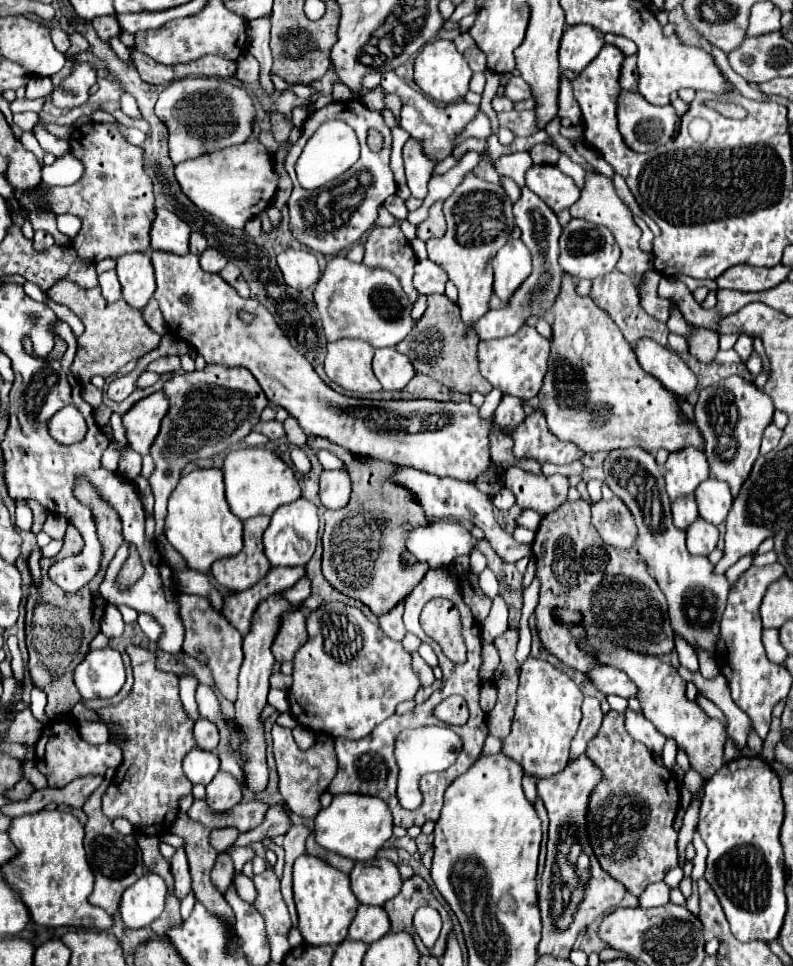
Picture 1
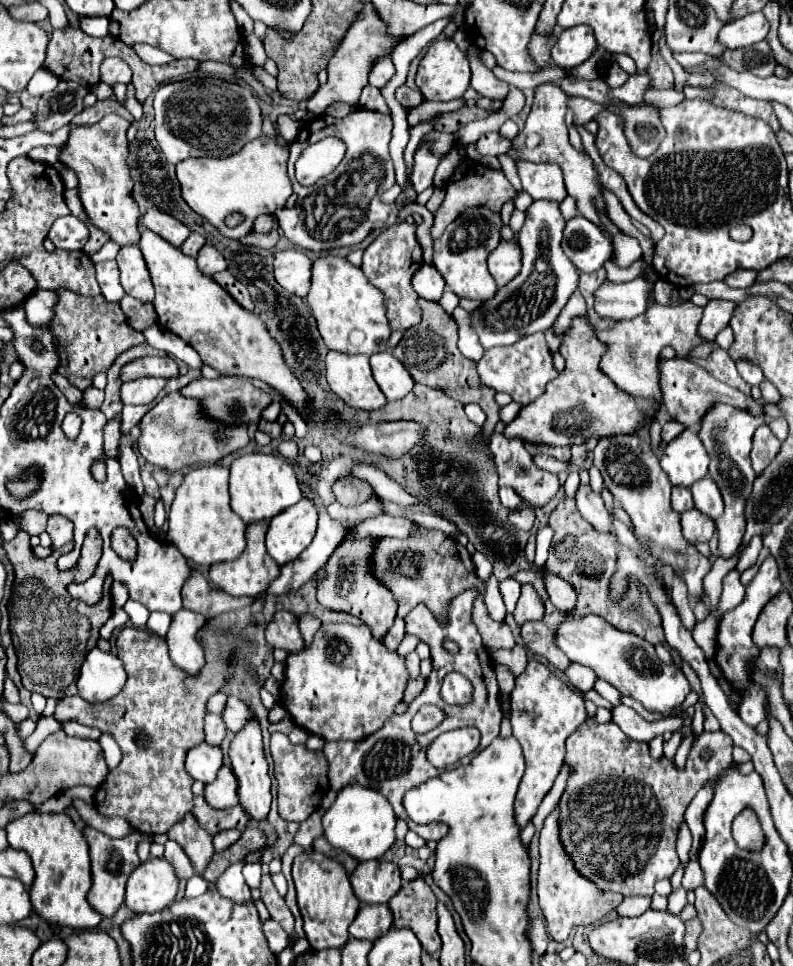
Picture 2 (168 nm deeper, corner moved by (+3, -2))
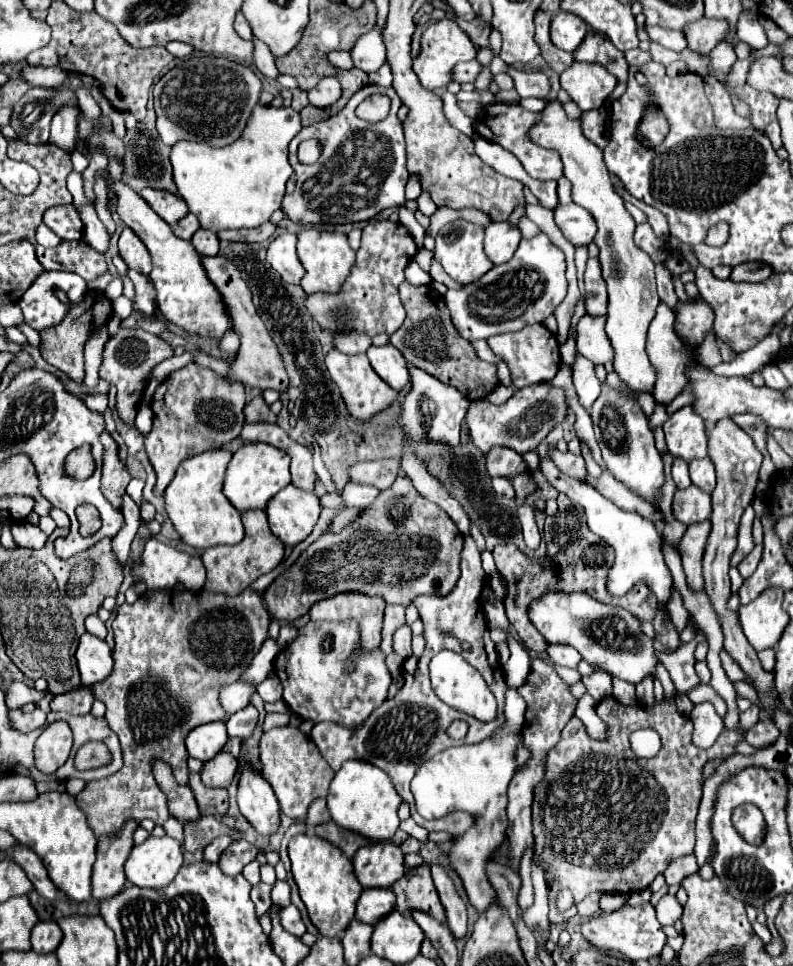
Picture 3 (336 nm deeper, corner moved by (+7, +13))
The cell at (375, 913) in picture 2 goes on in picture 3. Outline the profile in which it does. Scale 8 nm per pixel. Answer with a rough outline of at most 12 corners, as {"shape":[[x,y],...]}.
{"shape":[[363,889],[355,919],[375,925],[395,907],[391,889]]}

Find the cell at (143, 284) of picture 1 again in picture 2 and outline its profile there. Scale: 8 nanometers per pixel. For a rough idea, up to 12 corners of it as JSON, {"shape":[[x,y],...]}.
{"shape":[[123,246],[117,264],[125,292],[153,302],[155,290],[141,250]]}

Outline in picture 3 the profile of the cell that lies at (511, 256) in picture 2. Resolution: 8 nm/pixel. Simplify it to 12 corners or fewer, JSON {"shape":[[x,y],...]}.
{"shape":[[507,221],[485,229],[485,255],[495,265],[513,257],[521,233]]}

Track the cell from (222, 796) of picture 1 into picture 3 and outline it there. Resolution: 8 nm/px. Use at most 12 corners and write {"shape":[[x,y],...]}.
{"shape":[[219,751],[203,763],[201,781],[225,789],[239,769],[237,759]]}

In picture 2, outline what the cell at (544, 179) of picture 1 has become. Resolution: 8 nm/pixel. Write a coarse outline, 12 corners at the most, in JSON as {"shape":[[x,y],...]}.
{"shape":[[517,164],[523,190],[533,200],[567,196],[557,164]]}

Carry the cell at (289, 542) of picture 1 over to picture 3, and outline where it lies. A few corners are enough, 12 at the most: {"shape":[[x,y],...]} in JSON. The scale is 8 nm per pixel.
{"shape":[[293,485],[267,505],[285,547],[311,535],[319,497]]}

